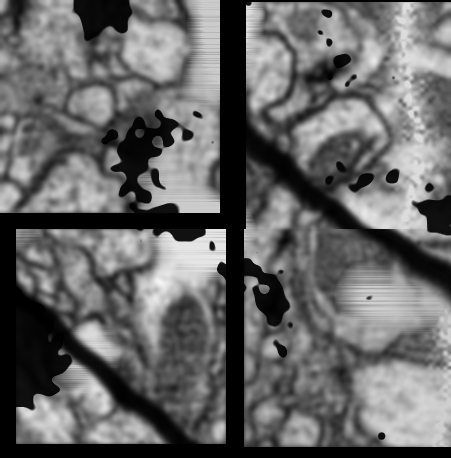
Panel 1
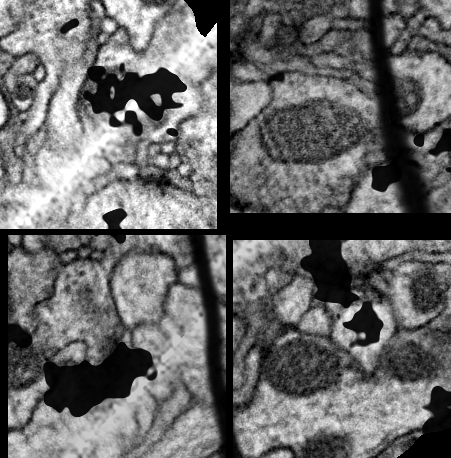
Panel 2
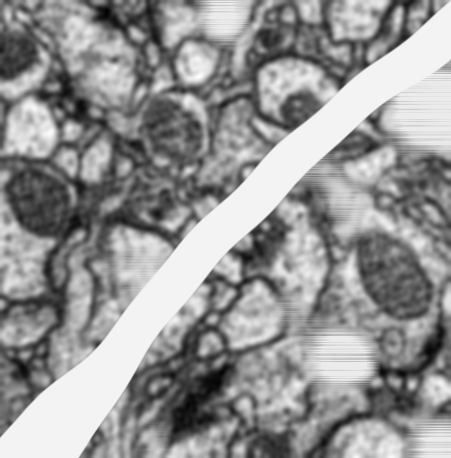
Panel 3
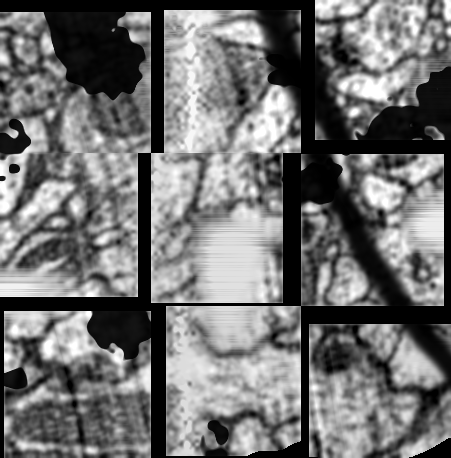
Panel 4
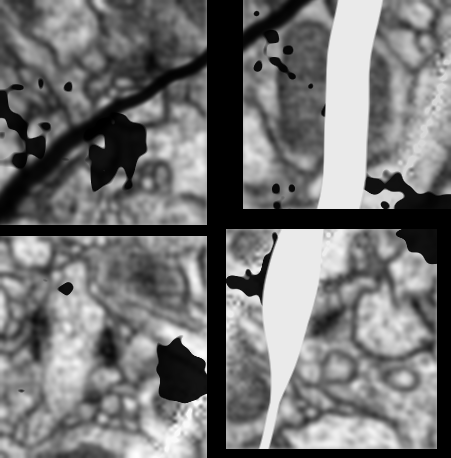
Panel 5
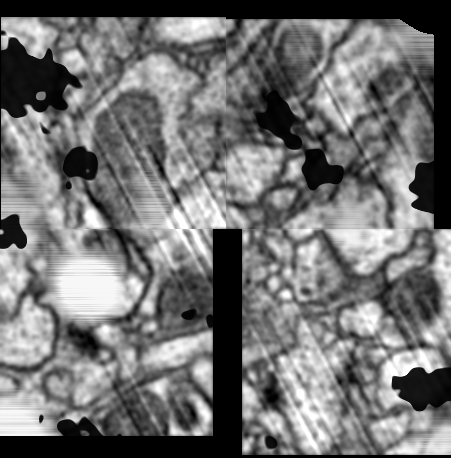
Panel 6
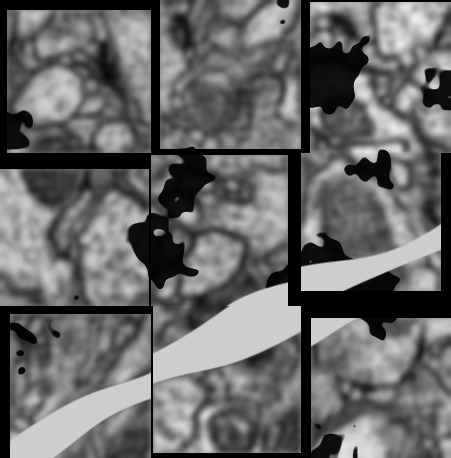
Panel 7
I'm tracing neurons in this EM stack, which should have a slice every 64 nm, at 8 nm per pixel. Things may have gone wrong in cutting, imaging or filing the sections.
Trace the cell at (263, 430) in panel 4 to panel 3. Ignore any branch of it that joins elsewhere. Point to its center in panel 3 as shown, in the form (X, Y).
(25, 329)

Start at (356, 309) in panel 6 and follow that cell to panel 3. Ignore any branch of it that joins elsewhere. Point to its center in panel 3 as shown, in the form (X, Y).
(95, 164)

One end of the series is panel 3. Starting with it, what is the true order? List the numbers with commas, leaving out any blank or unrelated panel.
3, 2, 7, 5, 6, 1, 4

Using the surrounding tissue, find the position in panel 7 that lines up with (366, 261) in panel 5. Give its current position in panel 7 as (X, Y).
(389, 83)

